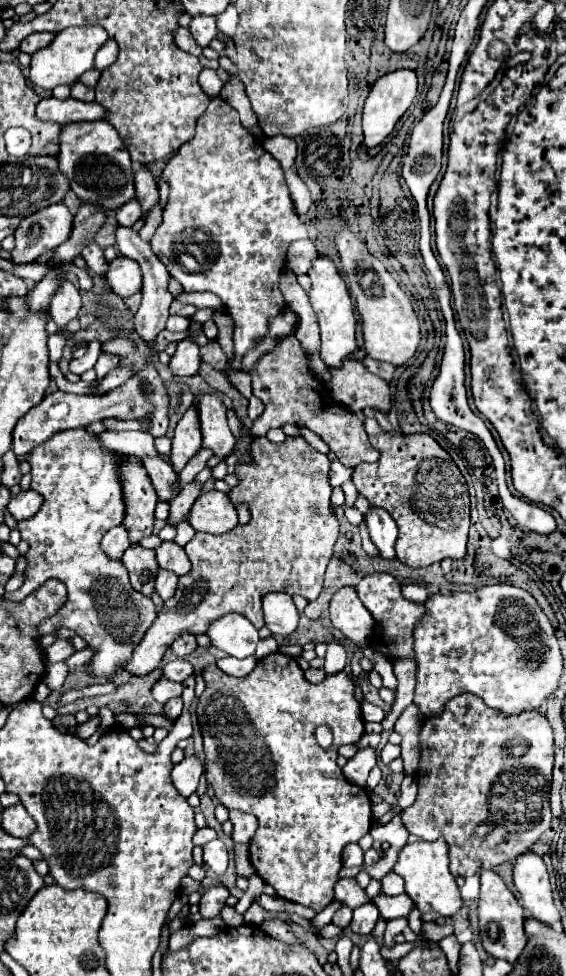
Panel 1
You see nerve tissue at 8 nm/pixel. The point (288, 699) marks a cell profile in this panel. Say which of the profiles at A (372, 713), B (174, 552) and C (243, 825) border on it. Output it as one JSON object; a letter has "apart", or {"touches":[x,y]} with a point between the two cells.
{"A":{"touches":[361,713]},"B":"apart","C":{"touches":[251,814]}}

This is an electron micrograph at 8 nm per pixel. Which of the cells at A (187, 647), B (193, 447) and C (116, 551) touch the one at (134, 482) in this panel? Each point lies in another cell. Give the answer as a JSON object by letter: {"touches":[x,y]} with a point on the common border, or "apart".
{"A":"apart","B":"apart","C":{"touches":[128,533]}}

